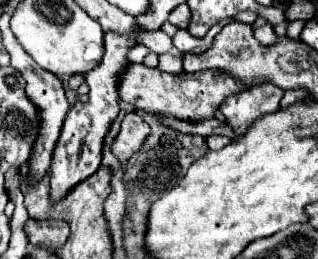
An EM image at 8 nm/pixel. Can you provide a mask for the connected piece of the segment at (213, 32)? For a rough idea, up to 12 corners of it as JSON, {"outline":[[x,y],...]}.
{"outline":[[231,18],[214,25],[203,38],[195,38],[186,29],[173,37],[173,45],[181,52],[212,43]]}

